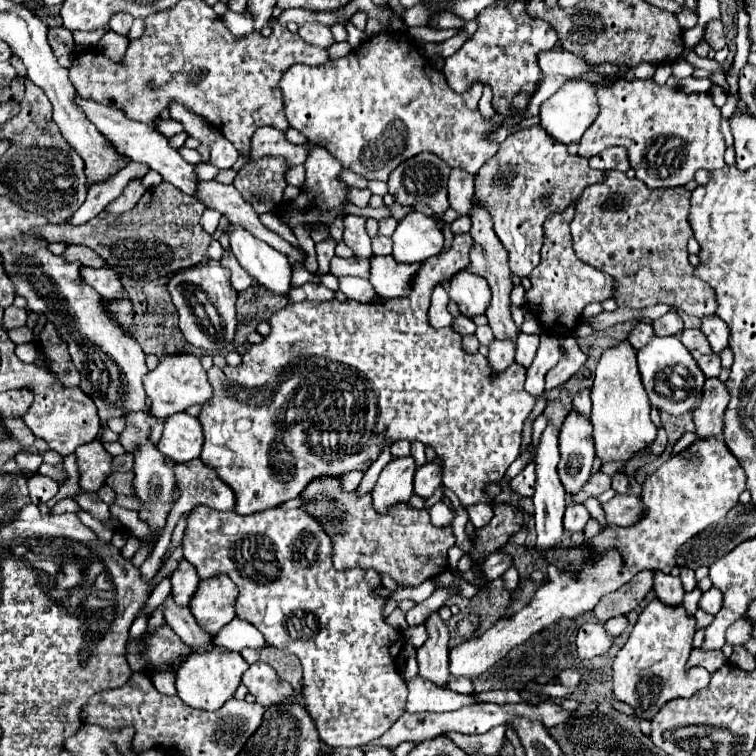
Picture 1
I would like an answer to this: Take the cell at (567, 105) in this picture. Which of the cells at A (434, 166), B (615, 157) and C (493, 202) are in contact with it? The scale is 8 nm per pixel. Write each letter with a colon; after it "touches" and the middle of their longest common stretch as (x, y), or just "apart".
A: apart
B: apart
C: touches (550, 136)

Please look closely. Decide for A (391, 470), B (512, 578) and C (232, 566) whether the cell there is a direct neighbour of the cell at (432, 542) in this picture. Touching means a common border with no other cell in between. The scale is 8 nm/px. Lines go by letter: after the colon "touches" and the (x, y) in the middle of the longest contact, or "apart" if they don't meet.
A: touches (387, 508)
B: apart
C: touches (332, 546)

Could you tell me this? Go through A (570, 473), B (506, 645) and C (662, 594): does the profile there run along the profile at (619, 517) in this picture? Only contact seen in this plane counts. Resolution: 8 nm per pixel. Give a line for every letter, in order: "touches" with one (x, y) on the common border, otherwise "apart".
A: apart
B: touches (633, 522)
C: apart

